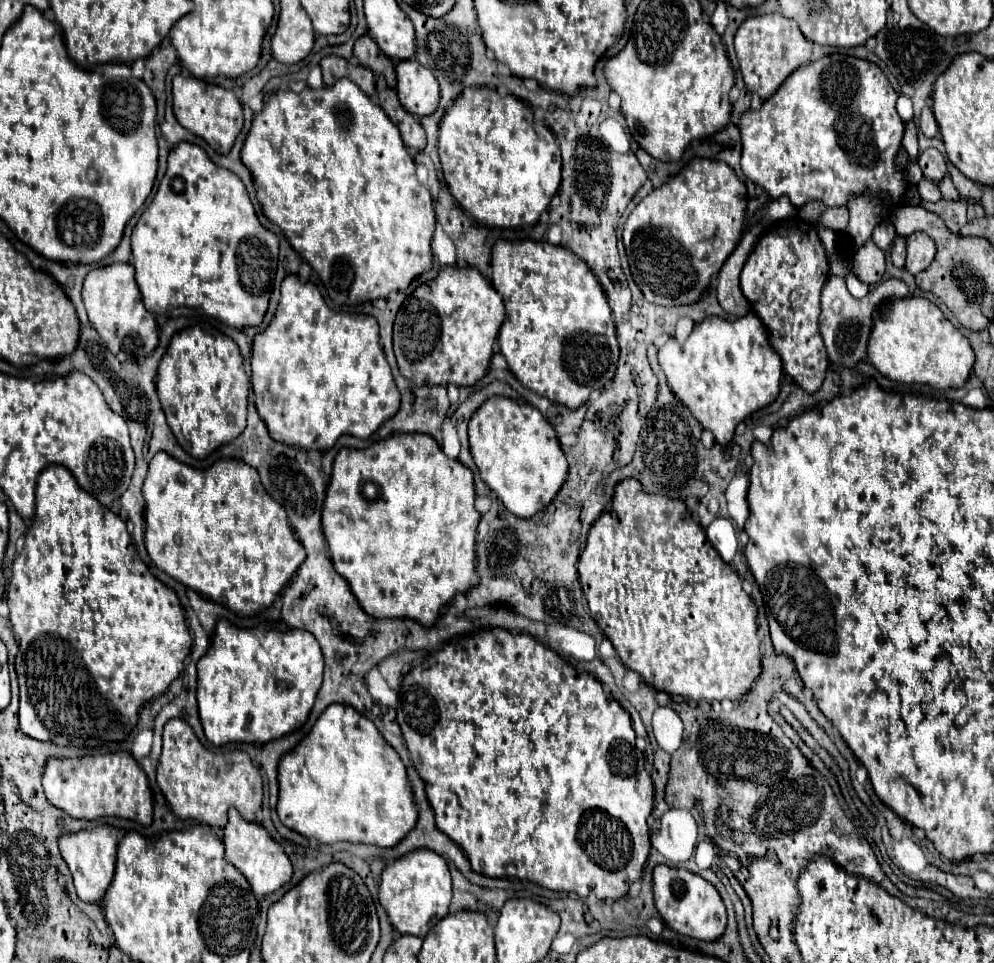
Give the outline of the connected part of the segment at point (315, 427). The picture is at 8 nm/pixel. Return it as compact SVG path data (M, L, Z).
M293 274L285 276L281 284L281 302L273 322L253 340L251 370L255 404L269 436L299 450L329 450L343 434L369 438L399 410L401 402L391 368L379 346L377 320L363 314L333 312L315 284L303 284Z

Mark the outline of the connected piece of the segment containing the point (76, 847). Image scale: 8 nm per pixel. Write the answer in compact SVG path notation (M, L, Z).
M99 826L93 830L81 830L75 834L61 836L59 848L71 870L77 896L83 902L101 902L107 888L111 886L117 862L117 842L119 842L119 832L113 826Z

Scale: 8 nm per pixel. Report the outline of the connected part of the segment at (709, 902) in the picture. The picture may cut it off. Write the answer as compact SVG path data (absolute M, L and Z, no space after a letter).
M665 864L655 866L653 870L653 894L655 906L669 928L683 936L691 936L705 942L715 942L723 936L727 926L727 910L719 892L699 874L693 874L683 868L671 868Z

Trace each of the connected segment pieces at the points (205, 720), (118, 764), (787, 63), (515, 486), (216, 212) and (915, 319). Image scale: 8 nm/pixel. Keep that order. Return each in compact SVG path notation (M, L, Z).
M219 620L211 640L211 648L199 660L197 670L199 716L209 742L213 742L215 746L223 746L227 742L265 744L297 730L307 722L309 712L315 704L315 696L323 682L323 654L315 636L307 630L289 628L281 622L261 624L257 628L247 630L235 628L227 620Z
M129 752L49 760L43 774L47 800L73 818L97 820L101 816L139 820L149 826L153 818L153 796L145 772Z
M765 14L765 16L747 18L735 34L735 52L737 52L745 86L749 92L757 94L761 100L771 98L797 68L809 64L811 50L813 50L813 42L801 34L799 26L793 20L781 14Z
M503 396L485 400L471 416L469 446L481 480L499 496L503 506L519 518L531 518L545 510L569 474L569 464L557 434L543 414L529 404L517 404Z
M177 144L177 148L171 150L167 174L163 176L153 202L145 208L133 228L131 246L133 266L137 270L135 280L149 312L163 308L169 310L171 316L183 316L187 310L193 310L213 316L231 328L259 326L263 322L271 298L271 282L277 272L277 236L257 220L239 176L213 164L199 146Z
M909 296L907 300L889 300L881 308L877 320L873 322L867 356L873 362L873 366L885 378L889 378L893 382L903 382L903 384L919 382L919 384L927 384L927 386L939 388L939 390L963 388L971 374L971 368L975 364L975 352L973 352L967 336L959 328L955 328L933 302L929 302L927 298L915 298L915 296Z

